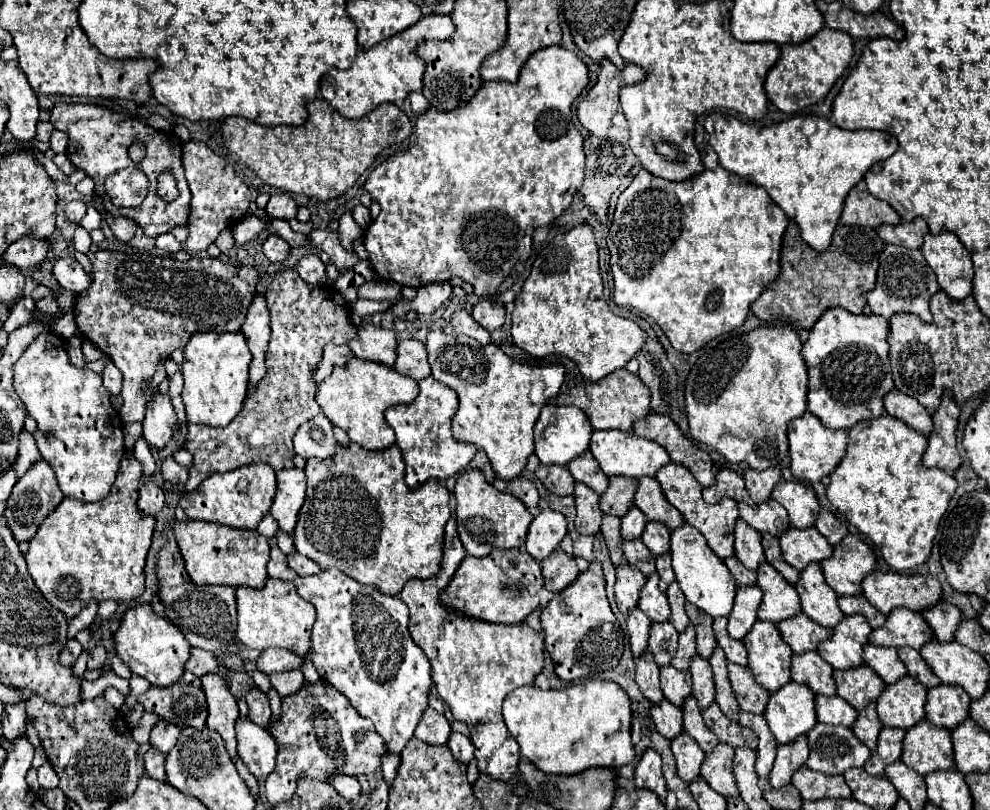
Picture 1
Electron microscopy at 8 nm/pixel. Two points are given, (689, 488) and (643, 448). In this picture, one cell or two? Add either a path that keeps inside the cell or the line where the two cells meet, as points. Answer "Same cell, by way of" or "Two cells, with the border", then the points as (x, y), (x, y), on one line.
Two cells, with the border (655, 477), (658, 473), (658, 470), (661, 470), (662, 466), (665, 466), (666, 464), (668, 464), (668, 462), (671, 461)

